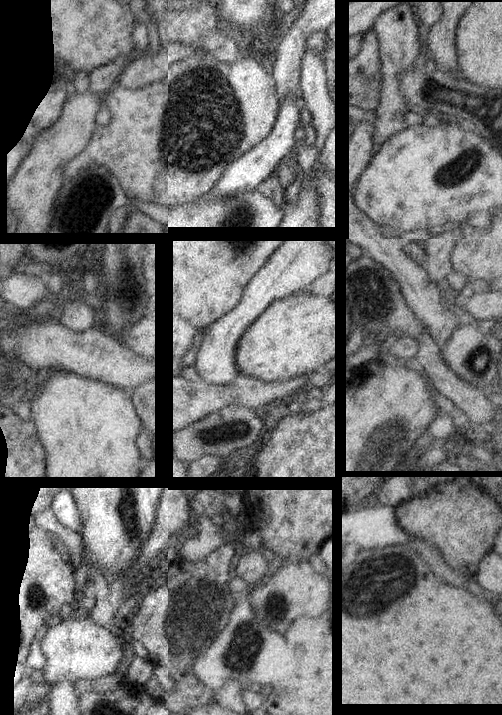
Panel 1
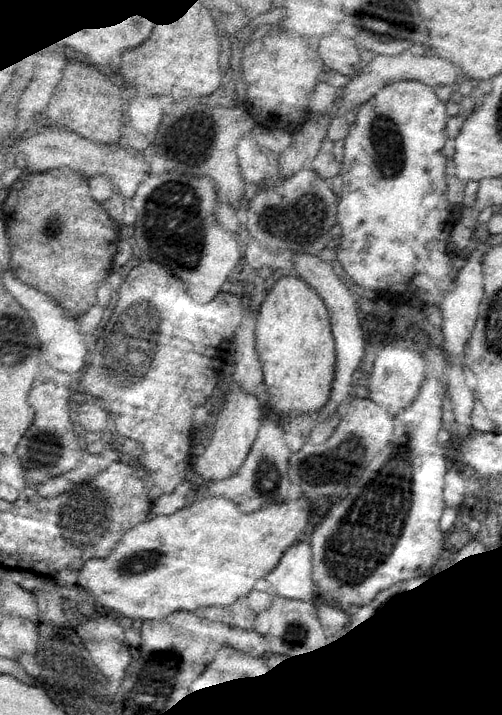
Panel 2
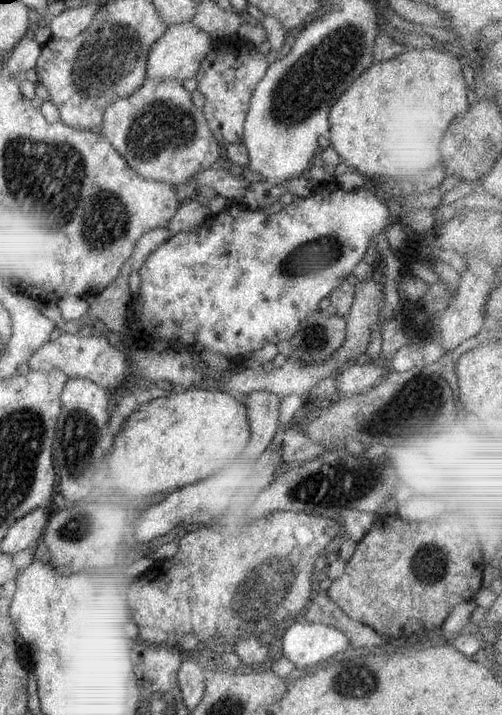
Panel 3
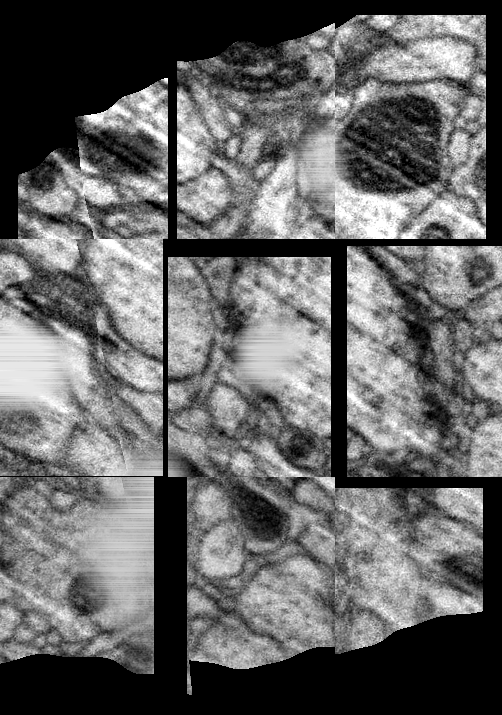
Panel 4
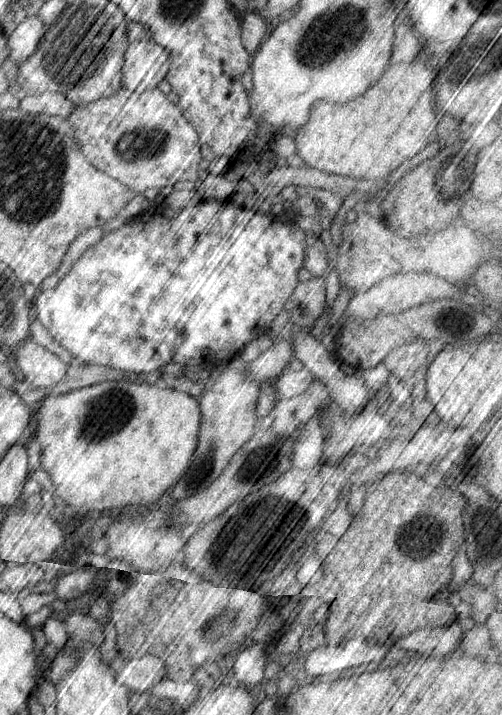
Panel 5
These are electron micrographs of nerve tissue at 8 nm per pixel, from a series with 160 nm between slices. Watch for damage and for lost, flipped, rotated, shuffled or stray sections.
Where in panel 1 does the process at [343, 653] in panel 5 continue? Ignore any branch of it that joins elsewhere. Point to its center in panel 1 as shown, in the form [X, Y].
[373, 527]

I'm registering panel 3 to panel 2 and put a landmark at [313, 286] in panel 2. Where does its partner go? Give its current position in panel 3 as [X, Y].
[240, 384]

